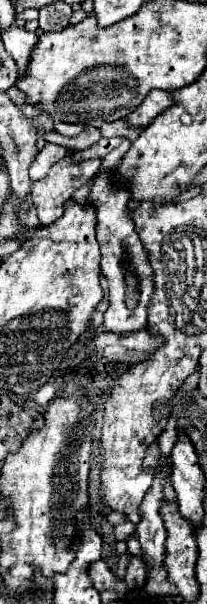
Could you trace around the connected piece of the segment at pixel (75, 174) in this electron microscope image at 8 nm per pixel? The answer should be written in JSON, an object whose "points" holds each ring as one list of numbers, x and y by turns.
{"points":[[67,155,63,161,51,167,47,177,33,183,31,201,37,207,41,223,53,223,63,215,65,203,73,193,83,187,101,167,101,159,83,161,79,165,71,163,73,155]]}

